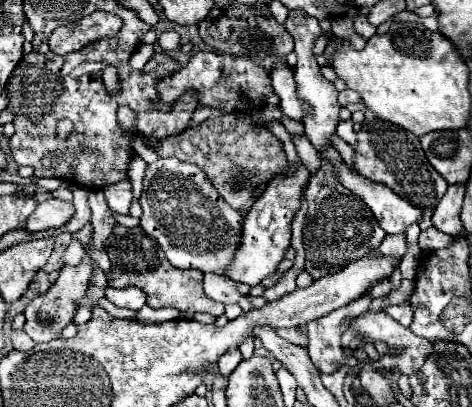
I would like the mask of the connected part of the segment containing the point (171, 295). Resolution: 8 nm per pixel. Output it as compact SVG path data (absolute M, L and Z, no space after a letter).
M118 225L108 239L108 257L112 261L112 275L110 275L110 287L124 289L124 287L138 287L146 293L146 305L152 309L160 307L174 307L178 311L190 311L190 313L210 313L214 317L224 315L224 305L220 301L210 301L210 297L204 295L200 277L202 273L196 273L194 269L176 269L168 263L164 257L164 251L160 249L158 241L144 233L140 227L128 229Z

